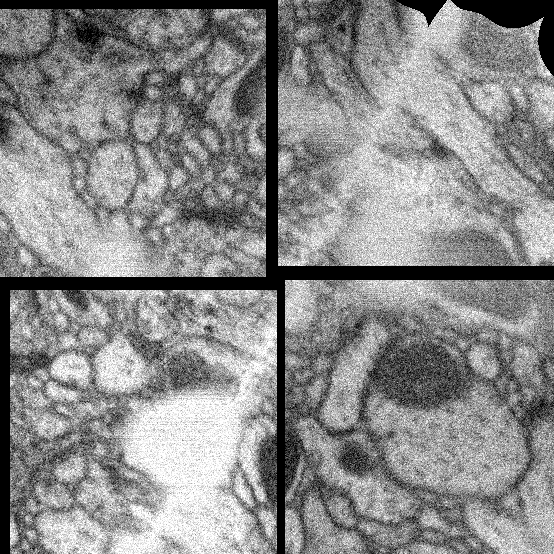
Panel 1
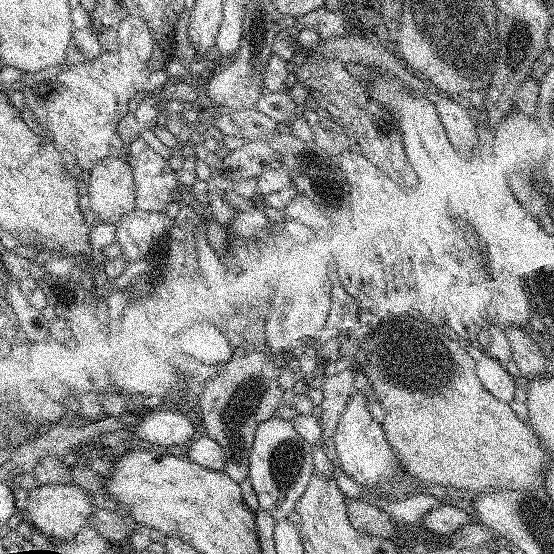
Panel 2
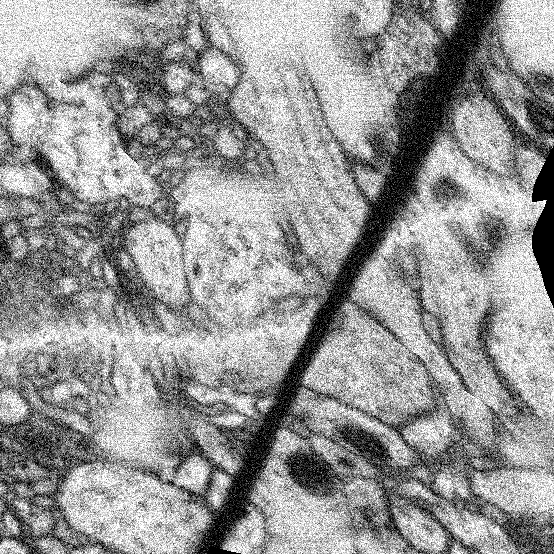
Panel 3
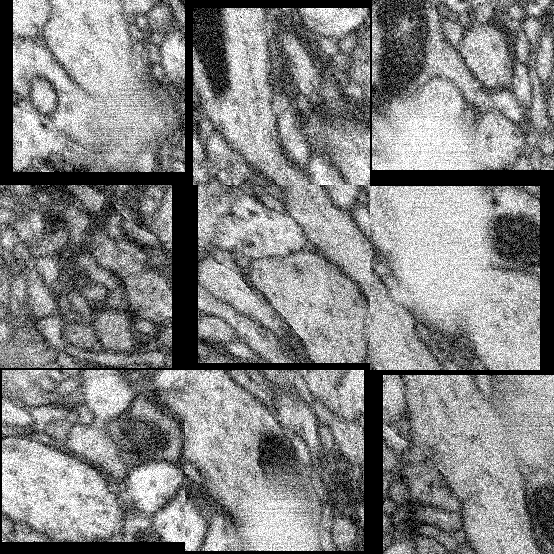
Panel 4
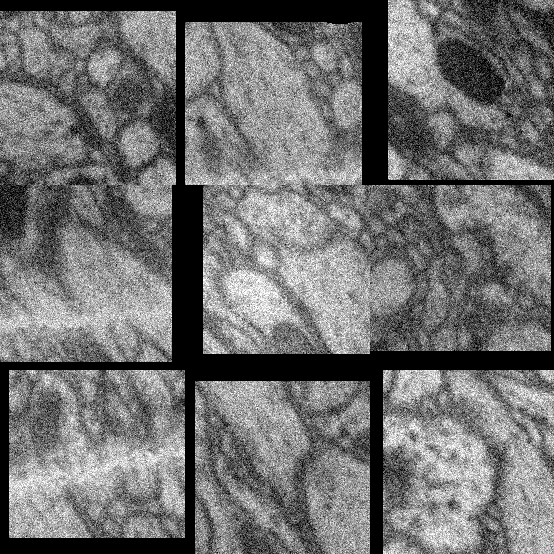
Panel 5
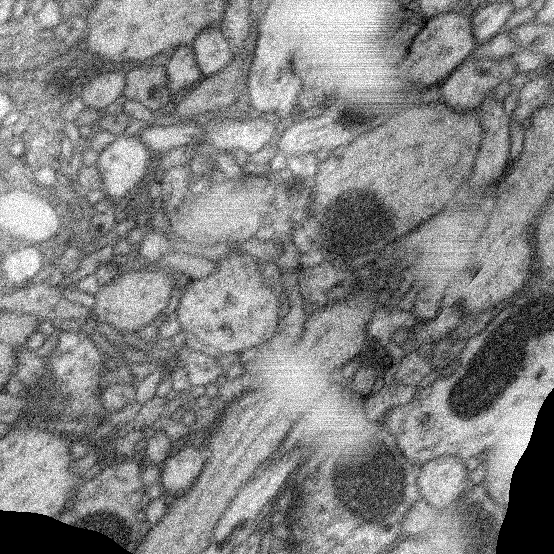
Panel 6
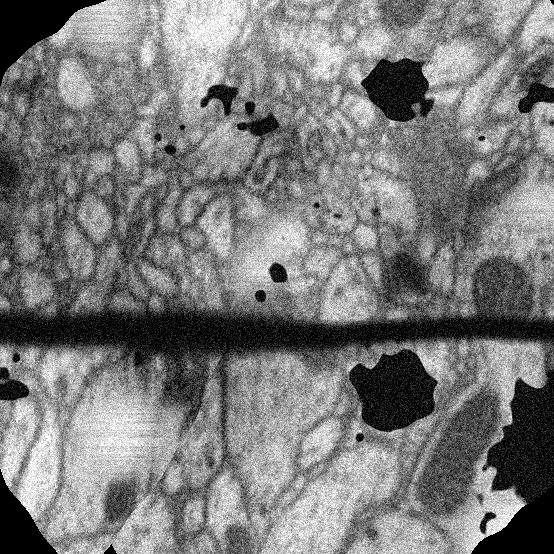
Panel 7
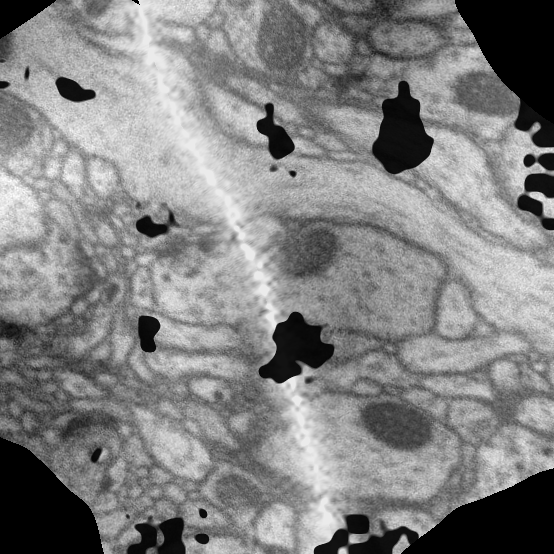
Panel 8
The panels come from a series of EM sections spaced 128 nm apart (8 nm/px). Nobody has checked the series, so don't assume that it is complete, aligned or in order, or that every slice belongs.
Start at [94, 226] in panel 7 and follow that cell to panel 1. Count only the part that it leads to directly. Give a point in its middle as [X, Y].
[72, 367]

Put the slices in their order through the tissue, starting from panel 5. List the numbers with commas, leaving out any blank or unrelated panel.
5, 4, 8, 3, 6, 7, 2, 1

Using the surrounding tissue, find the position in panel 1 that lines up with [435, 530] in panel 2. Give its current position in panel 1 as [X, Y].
[387, 521]

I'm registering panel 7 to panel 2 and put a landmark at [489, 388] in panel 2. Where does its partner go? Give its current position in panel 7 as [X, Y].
[323, 435]

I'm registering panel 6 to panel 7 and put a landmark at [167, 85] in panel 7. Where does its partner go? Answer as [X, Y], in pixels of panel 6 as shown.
[44, 279]

